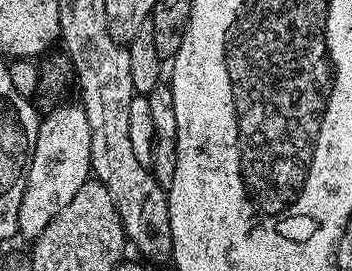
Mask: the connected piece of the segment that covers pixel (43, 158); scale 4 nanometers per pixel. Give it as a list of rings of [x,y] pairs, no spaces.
[[[77,101],[58,106],[41,115],[38,139],[27,172],[27,184],[20,203],[18,234],[37,240],[48,228],[50,221],[80,192],[84,183],[91,181],[92,128],[88,124],[86,109]]]

